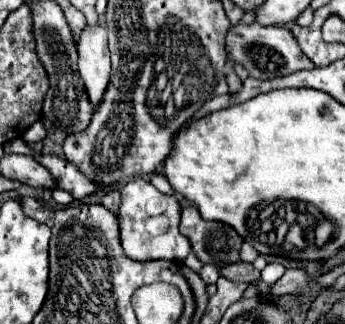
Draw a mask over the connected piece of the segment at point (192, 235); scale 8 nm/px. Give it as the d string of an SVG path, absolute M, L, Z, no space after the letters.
M193 204L183 208L179 230L191 242L195 256L203 264L223 268L225 264L239 262L239 248L243 244L241 236L237 236L227 224L203 220Z

